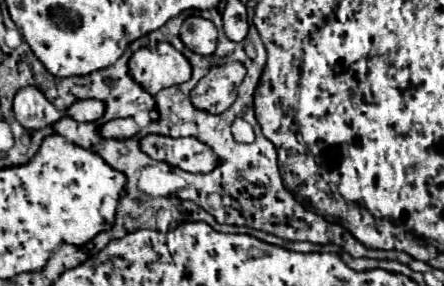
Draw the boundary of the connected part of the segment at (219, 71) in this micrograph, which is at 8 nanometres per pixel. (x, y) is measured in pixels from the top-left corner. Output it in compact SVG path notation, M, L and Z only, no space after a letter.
M239 62L215 66L191 90L191 104L209 114L223 114L237 96L237 84L245 78L245 66Z

